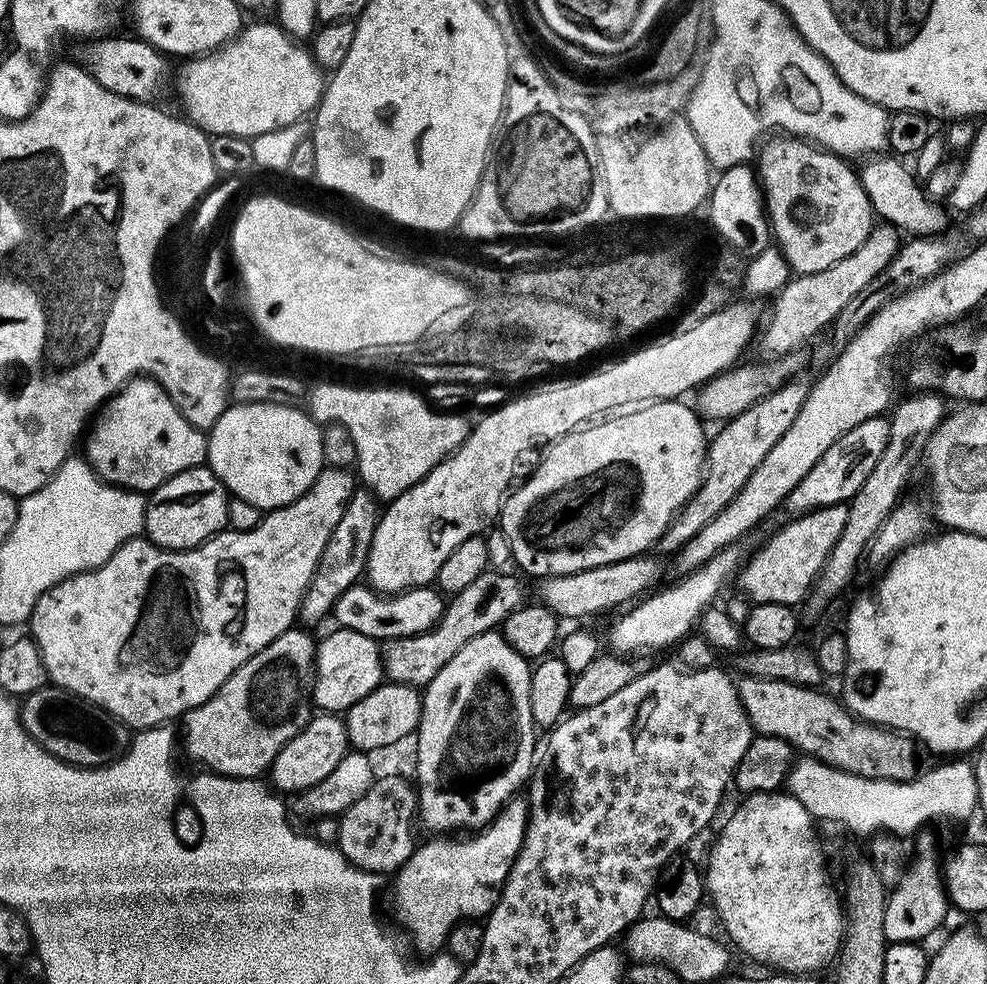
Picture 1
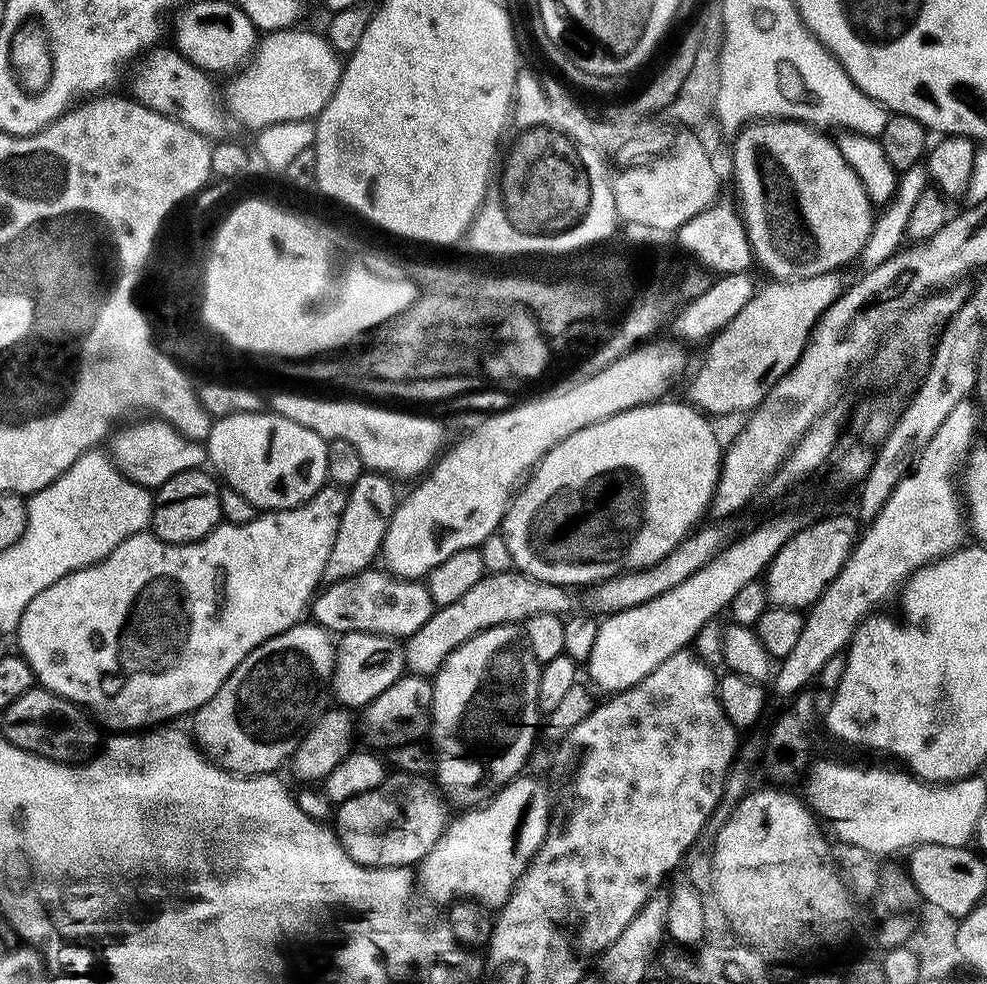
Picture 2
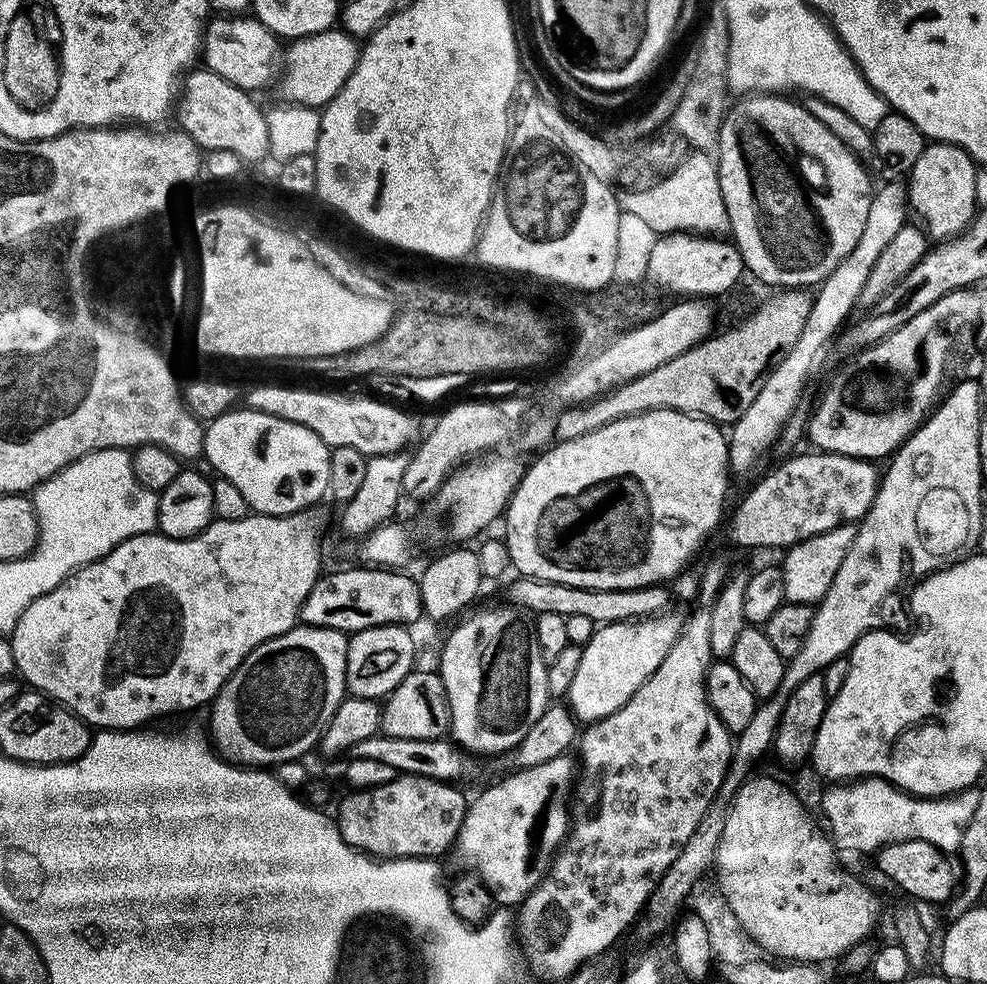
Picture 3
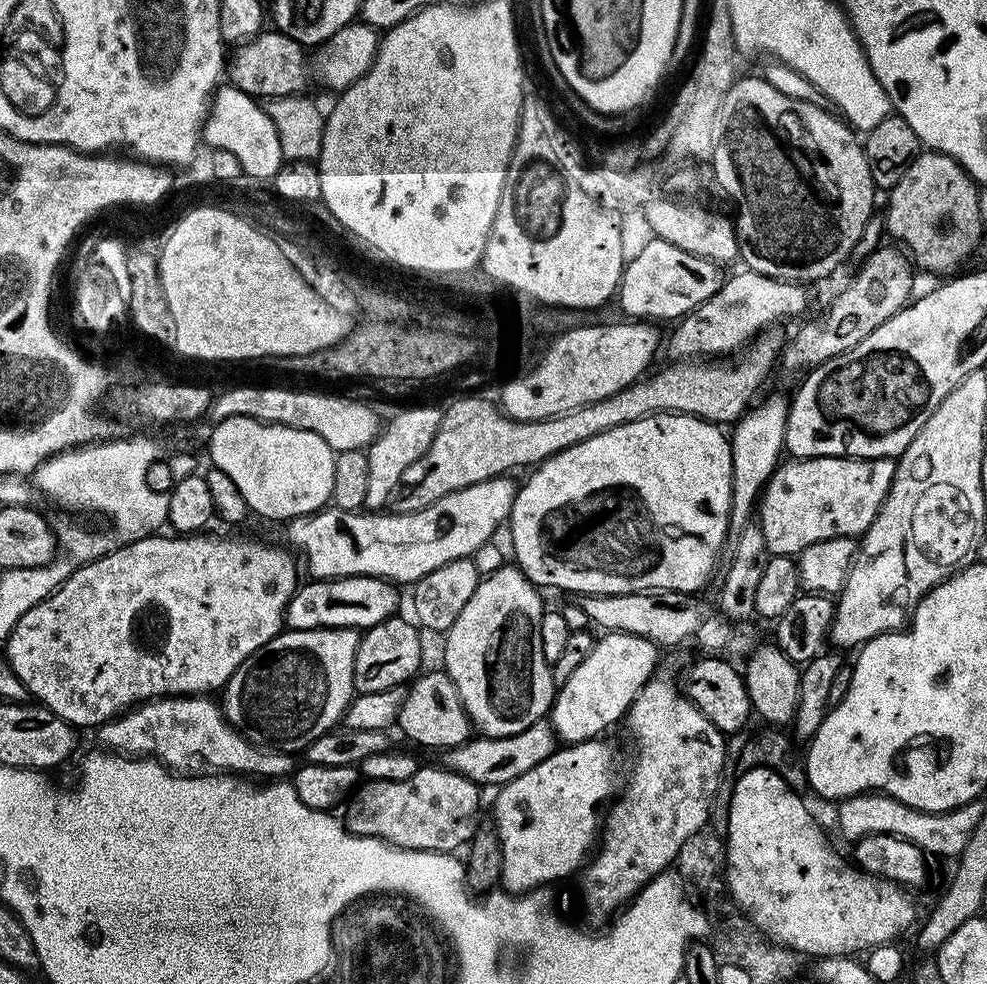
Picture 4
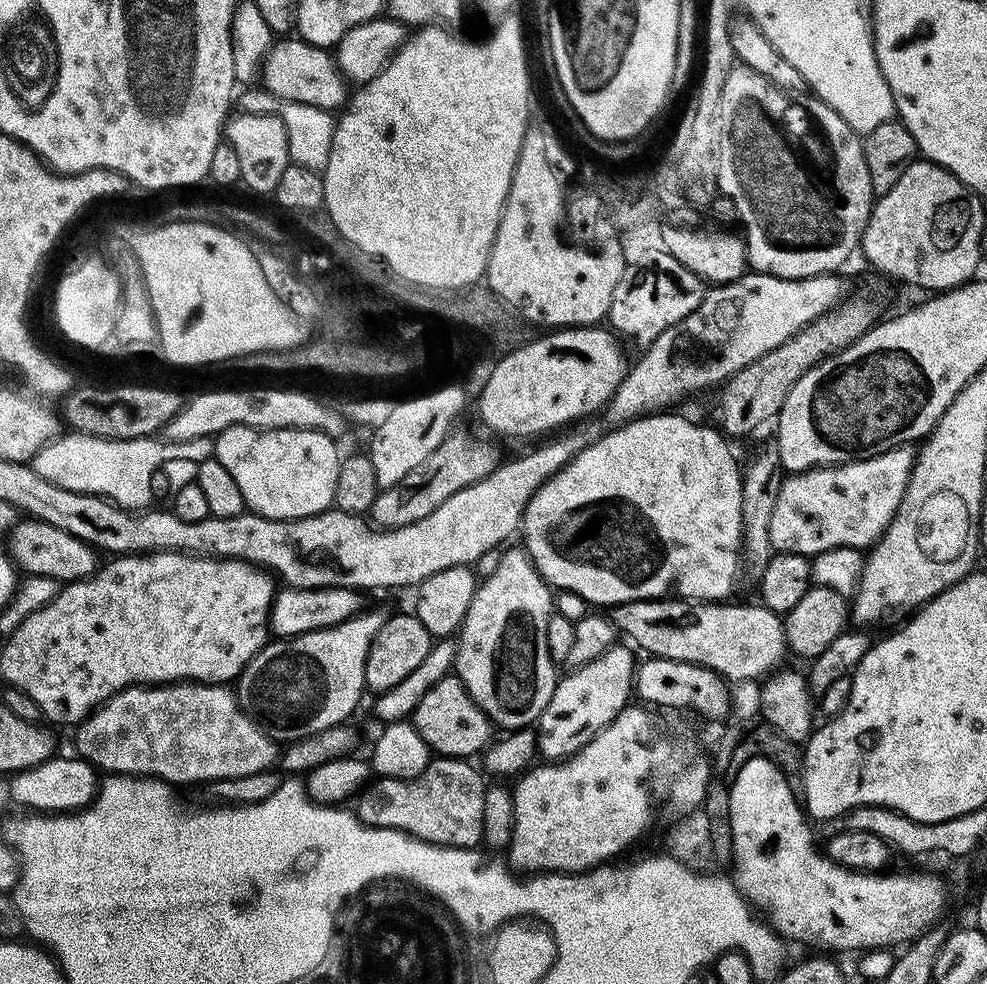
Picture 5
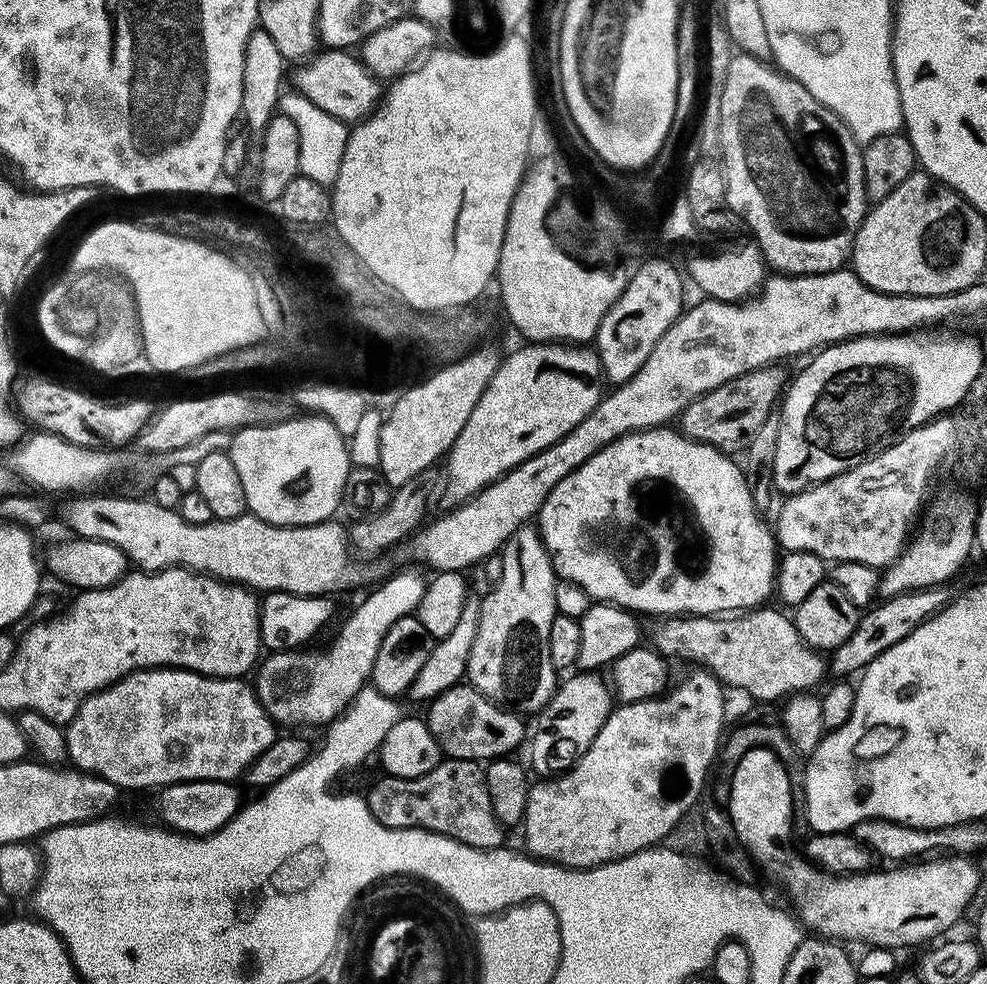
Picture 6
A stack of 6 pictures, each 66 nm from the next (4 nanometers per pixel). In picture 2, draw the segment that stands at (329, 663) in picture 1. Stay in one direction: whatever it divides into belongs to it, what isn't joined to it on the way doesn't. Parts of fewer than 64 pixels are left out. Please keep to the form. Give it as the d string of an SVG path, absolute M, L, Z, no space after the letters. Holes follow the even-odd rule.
M346 632L339 637L336 649L336 669L332 671L331 695L336 696L341 705L349 710L363 710L368 703L386 686L394 686L394 682L399 676L405 675L406 661L404 659L404 646L399 639L392 636L382 636L378 633Z

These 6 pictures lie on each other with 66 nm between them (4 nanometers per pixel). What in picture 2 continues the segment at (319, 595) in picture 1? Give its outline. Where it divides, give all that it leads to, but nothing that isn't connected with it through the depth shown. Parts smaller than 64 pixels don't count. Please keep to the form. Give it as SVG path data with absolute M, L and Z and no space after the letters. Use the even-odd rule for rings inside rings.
M366 470L347 489L346 510L342 510L342 522L338 522L338 534L334 538L334 546L330 546L330 558L326 558L324 580L334 584L342 579L358 575L371 569L381 555L388 520L392 517L398 503L393 477L385 476L382 472Z

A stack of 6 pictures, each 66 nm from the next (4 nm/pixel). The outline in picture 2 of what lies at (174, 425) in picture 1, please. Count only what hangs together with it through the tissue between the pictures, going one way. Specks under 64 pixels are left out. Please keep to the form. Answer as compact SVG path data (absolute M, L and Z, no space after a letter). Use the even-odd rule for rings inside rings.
M140 420L137 424L125 423L117 427L110 436L112 463L127 479L149 490L159 488L178 474L199 469L203 465L200 463L205 463L206 460L206 448L201 441L187 440L166 420L152 420Z

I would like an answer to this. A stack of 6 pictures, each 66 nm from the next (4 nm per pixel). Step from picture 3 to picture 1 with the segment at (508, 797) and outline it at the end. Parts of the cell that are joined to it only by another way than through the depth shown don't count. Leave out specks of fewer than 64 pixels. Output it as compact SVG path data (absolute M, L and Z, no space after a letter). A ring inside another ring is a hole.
M513 798L496 815L496 819L465 835L468 836L465 840L432 838L410 854L406 863L394 873L392 912L397 922L408 931L418 951L439 953L455 924L487 917L498 902L524 841L527 825L527 799Z

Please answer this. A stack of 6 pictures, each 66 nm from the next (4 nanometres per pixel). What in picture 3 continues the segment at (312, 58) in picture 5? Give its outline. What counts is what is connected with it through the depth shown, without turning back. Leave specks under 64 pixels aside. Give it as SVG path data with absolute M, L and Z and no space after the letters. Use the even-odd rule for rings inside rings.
M220 14L207 21L202 37L202 60L206 68L220 75L228 83L240 87L242 91L256 94L259 88L264 88L277 76L282 68L282 44L278 37L248 14Z

